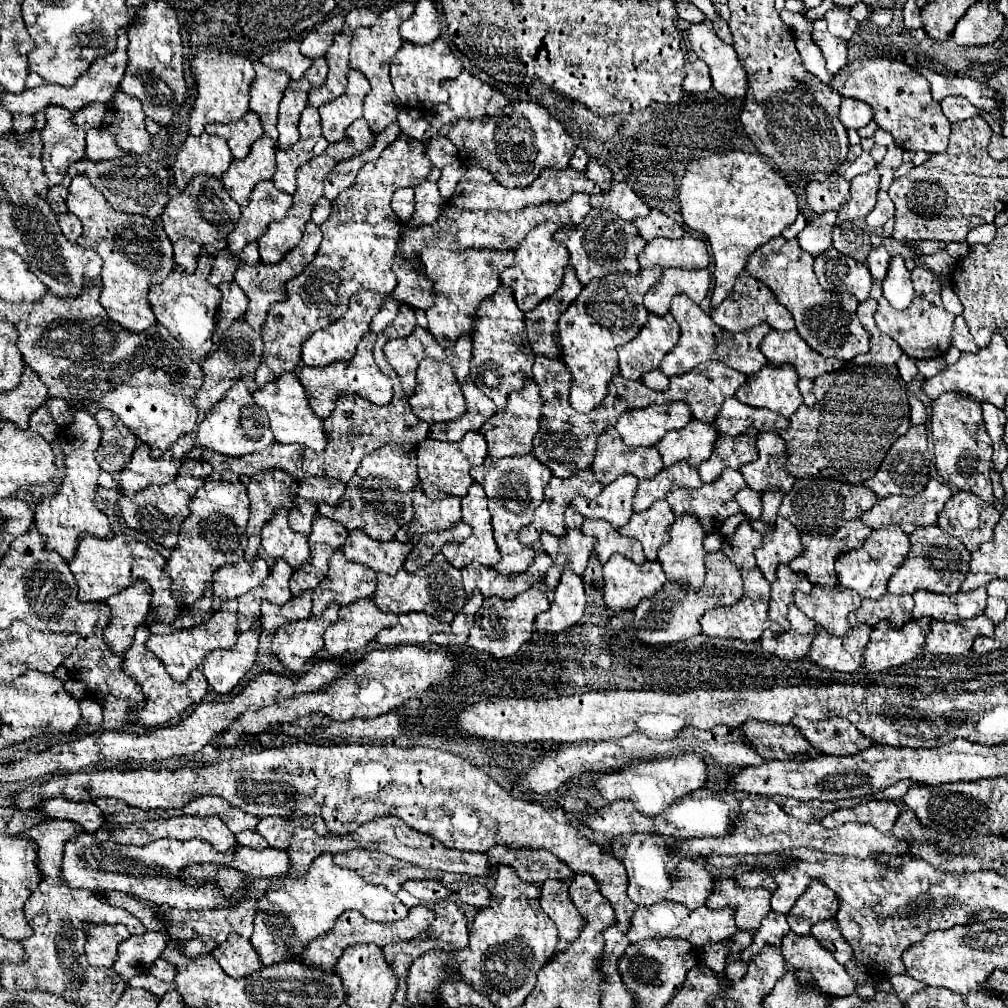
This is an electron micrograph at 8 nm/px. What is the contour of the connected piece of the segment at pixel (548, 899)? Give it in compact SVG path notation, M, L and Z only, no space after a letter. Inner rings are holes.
M558 880L542 883L540 904L558 927L558 945L554 953L560 953L580 935L580 927L584 927L584 917L572 903L572 897L568 895L568 885Z

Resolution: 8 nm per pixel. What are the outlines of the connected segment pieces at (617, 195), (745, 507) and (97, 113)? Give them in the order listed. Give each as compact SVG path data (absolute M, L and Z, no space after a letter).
M614 183L610 193L592 195L590 205L598 209L608 209L624 221L634 221L636 217L644 217L650 213L648 205L626 183Z
M742 489L740 493L736 493L736 501L742 507L742 513L750 515L752 519L760 519L762 515L762 501L760 501L760 493L752 491L752 489Z
M92 103L84 109L80 109L74 117L74 123L80 129L92 129L92 127L102 127L104 121L104 113L106 113L106 105L104 103Z

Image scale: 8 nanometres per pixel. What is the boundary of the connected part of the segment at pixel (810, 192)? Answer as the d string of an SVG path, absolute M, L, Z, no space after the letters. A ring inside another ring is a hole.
M830 177L824 183L812 181L806 185L806 201L814 213L838 211L848 199L850 183L842 177Z

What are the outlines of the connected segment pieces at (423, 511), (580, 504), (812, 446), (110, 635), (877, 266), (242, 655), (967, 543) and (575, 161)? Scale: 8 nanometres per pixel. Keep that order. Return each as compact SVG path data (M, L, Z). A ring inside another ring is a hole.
M422 489L414 491L414 509L416 515L412 523L396 533L400 543L414 543L420 541L424 533L452 529L460 521L460 499L446 497L442 501L430 501Z
M622 475L610 485L604 487L600 497L594 501L586 501L582 497L576 497L572 505L578 509L582 517L590 519L606 519L612 523L612 527L622 527L632 515L632 497L636 493L638 479L632 475Z
M868 298L858 305L858 317L864 325L864 329L870 335L870 351L866 355L858 355L852 361L846 361L842 369L824 373L814 381L814 395L816 405L810 409L802 405L790 419L788 429L778 431L778 435L786 441L786 469L794 477L828 477L842 483L864 483L868 477L876 473L876 469L882 465L888 449L896 443L898 437L902 437L910 427L910 405L906 395L906 383L902 381L896 361L902 357L902 349L888 337L886 333L880 333L878 325L874 323L874 313L878 302Z
M136 581L122 593L106 599L106 605L112 611L112 617L108 627L104 629L104 641L120 657L124 655L128 645L132 645L136 627L144 623L150 597L152 597L150 585L146 581Z
M876 247L870 251L868 255L868 269L870 269L870 275L874 277L874 281L882 281L888 273L888 263L890 263L890 255L884 247Z
M246 631L238 635L238 641L232 649L226 651L218 649L208 653L202 665L202 673L212 691L218 695L228 695L254 667L256 649L258 649L258 633Z
M958 491L938 515L938 527L958 537L968 551L976 551L982 543L992 541L1000 513L980 497Z
M576 149L574 157L572 157L572 161L570 161L570 167L572 167L572 169L576 169L576 171L584 171L584 169L586 169L586 165L588 165L588 161L590 161L590 157L586 155L586 151Z

